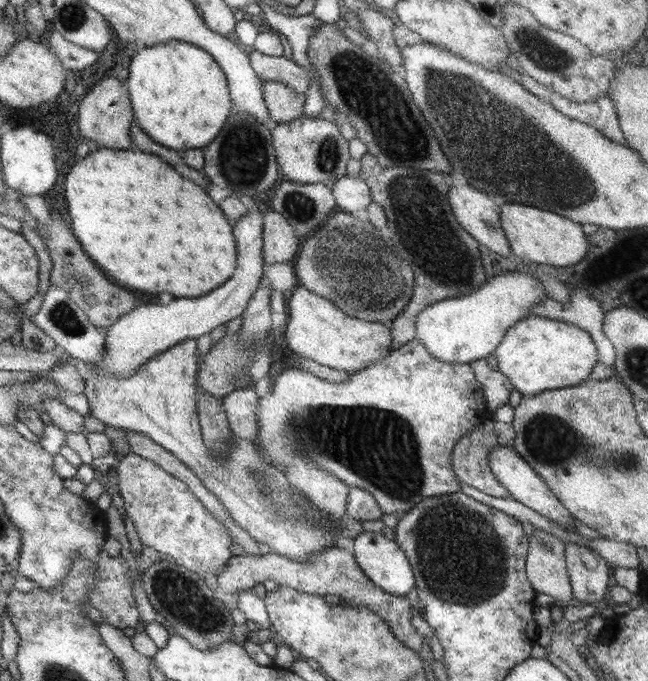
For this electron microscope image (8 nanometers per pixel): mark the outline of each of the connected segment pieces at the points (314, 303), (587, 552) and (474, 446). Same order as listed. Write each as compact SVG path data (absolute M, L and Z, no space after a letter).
M297 285L288 302L290 320L284 326L288 346L314 362L342 371L359 371L392 353L391 328L376 322L362 321L350 316L332 301Z
M570 543L565 544L565 558L573 596L585 603L602 604L610 582L606 560L598 551Z
M492 418L482 419L474 430L455 443L451 463L460 481L490 496L508 498L510 493L488 465L488 454L498 445L494 421Z

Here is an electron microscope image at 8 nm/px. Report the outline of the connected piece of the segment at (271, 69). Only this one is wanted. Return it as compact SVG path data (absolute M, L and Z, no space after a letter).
M253 50L249 55L250 64L258 78L263 81L276 81L290 87L296 94L306 97L310 88L310 77L306 69L296 65L292 59L284 56L267 56Z

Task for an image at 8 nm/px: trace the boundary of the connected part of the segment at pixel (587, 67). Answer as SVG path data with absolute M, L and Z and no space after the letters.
M508 2L500 5L500 9L502 25L498 29L502 38L506 39L509 51L522 67L522 72L571 102L592 102L606 96L617 61L609 56L593 56L587 46L574 37L542 26L526 7Z

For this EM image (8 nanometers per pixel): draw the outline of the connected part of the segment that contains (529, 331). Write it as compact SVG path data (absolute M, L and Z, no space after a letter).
M529 316L516 322L494 350L498 370L502 371L515 390L523 396L573 387L590 378L596 366L597 346L588 332L570 322Z

